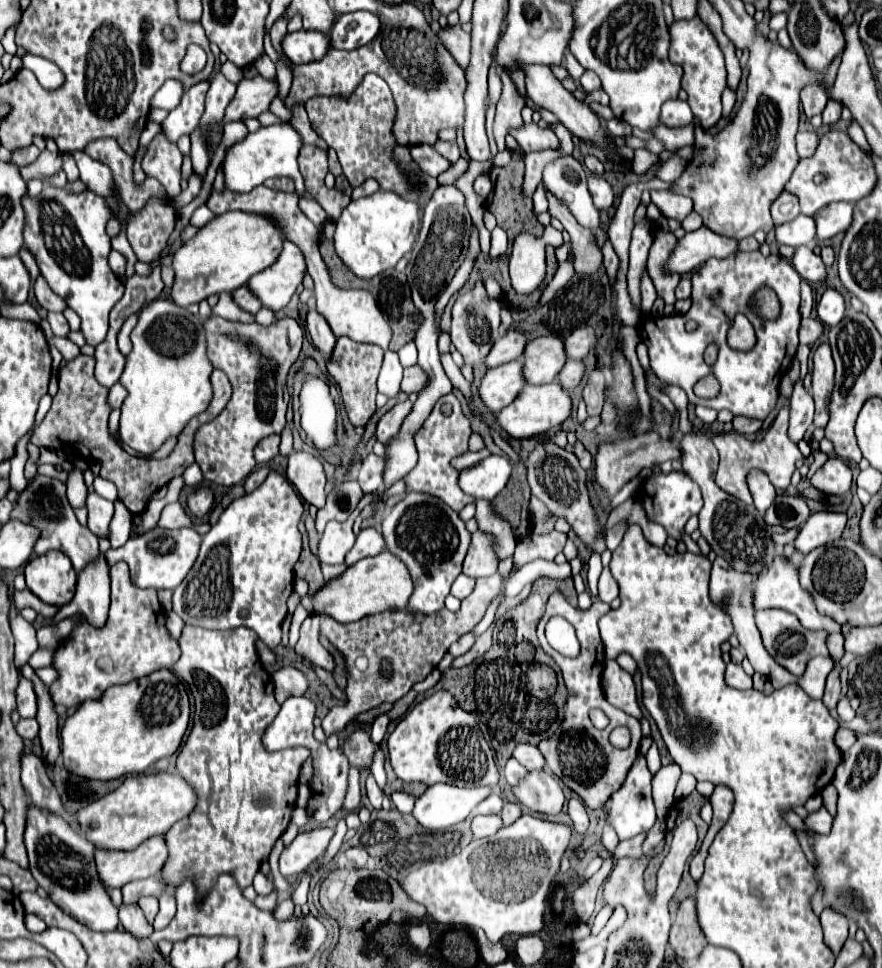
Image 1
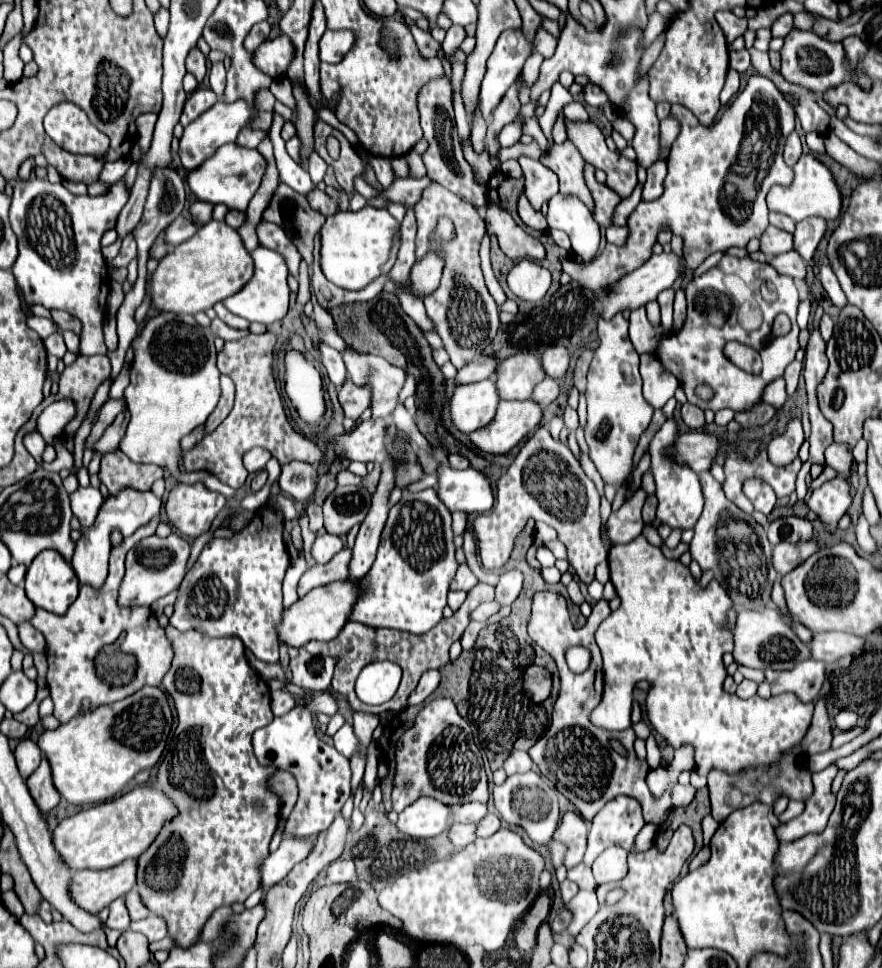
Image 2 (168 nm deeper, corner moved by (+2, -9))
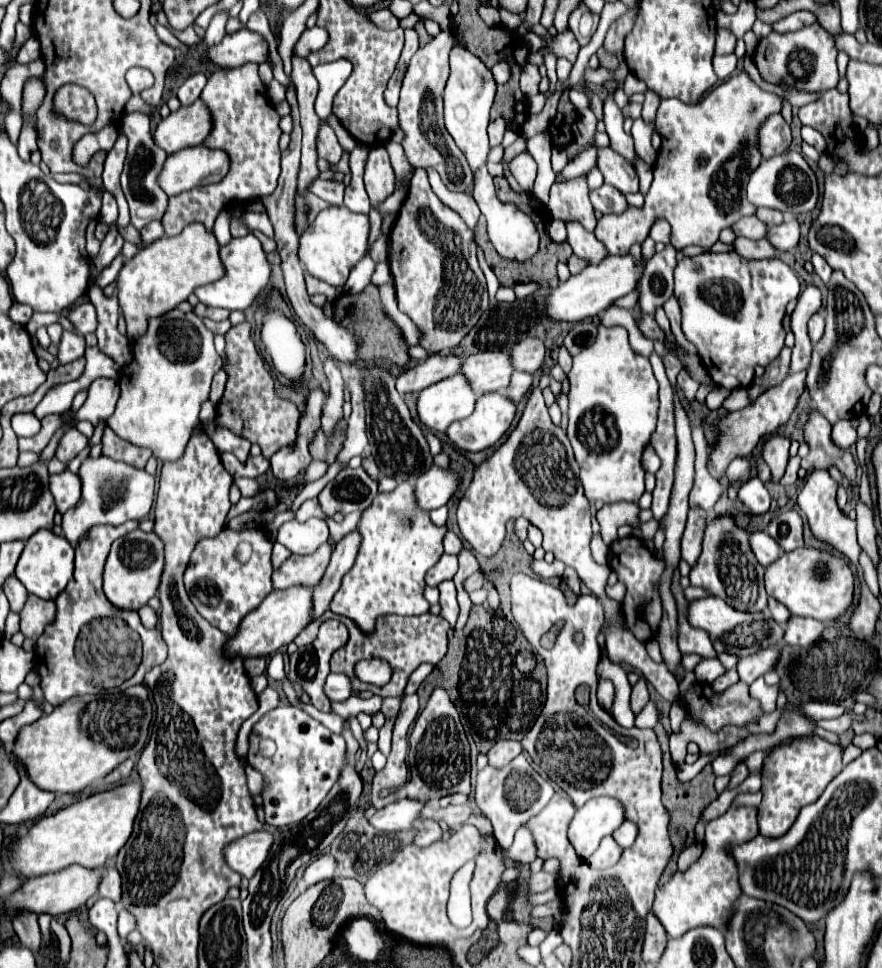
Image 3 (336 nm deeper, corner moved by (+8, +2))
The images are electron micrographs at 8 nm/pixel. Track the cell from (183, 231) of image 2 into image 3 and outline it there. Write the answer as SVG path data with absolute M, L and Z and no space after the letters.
M152 222L150 226L146 226L146 228L140 230L140 240L142 240L144 246L146 244L152 244L154 240L158 240L162 236L164 236L164 230L162 230L162 224L160 222Z

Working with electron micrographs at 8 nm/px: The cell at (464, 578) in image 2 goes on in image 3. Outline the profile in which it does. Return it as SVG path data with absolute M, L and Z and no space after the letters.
M444 554L440 558L440 562L426 572L426 584L428 586L438 586L440 582L454 578L456 570L458 570L458 558L450 556L450 554Z

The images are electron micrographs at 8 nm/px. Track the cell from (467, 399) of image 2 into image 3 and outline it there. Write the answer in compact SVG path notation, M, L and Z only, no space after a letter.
M462 374L444 378L418 394L418 422L432 432L444 432L456 420L466 418L476 404L476 394Z

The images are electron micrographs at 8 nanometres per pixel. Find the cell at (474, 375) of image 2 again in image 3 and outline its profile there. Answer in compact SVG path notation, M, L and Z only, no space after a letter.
M432 354L414 368L402 370L396 378L396 390L404 394L418 394L420 390L436 384L460 370L460 358L454 354Z

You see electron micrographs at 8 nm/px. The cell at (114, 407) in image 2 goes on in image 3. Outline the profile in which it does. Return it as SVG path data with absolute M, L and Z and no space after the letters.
M70 428L70 430L66 430L64 436L60 438L54 456L66 466L66 464L68 464L72 458L76 458L86 446L88 446L88 438L86 438L82 432L78 432L76 428Z

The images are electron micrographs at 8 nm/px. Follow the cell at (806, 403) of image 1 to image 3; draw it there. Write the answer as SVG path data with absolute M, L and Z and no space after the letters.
M772 436L766 444L764 444L764 462L770 466L772 472L772 484L778 484L786 464L788 464L788 448L790 448L790 440L788 438L780 438L780 436Z

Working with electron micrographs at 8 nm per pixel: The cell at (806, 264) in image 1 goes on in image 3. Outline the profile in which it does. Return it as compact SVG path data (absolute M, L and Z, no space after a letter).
M736 238L736 240L732 242L732 246L734 246L734 252L736 252L738 256L748 258L748 260L752 260L752 258L760 260L760 258L772 258L772 256L774 256L774 246L772 246L766 238L762 238L762 240Z

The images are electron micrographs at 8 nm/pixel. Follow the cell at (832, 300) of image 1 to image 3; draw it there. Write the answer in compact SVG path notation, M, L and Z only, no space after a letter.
M814 314L810 318L810 322L808 322L808 334L810 334L812 344L816 344L822 338L822 334L824 334L824 318L820 314Z

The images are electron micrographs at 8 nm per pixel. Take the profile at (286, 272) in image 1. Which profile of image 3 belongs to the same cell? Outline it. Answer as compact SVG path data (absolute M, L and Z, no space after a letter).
M248 234L244 238L232 238L226 246L220 248L220 258L222 258L222 264L226 270L224 278L194 290L196 298L210 308L226 308L226 310L244 310L244 308L256 304L270 282L270 264L266 260L266 254L264 254L258 238L252 234Z

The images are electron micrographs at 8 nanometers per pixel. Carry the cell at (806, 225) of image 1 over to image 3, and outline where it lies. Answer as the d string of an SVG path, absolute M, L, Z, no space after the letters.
M754 216L740 218L732 226L732 230L734 230L736 236L744 236L744 238L750 238L750 240L758 240L758 238L764 238L766 236L766 224L760 222L758 218L754 218Z

